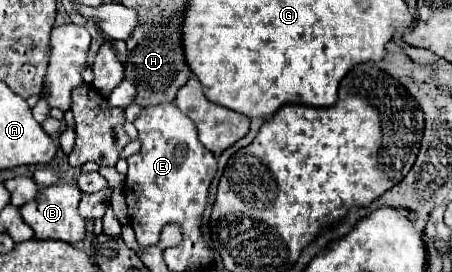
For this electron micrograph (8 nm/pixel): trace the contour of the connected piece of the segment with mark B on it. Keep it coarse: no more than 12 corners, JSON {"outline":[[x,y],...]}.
{"outline":[[74,184],[40,188],[20,208],[38,240],[86,234]]}

